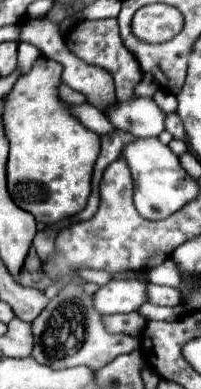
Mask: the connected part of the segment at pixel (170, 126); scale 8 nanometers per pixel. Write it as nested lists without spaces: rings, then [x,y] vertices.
[[[171,112],[167,118],[165,118],[165,128],[173,134],[173,138],[185,138],[185,130],[183,130],[183,122],[181,122],[181,118],[175,114],[175,112]]]

